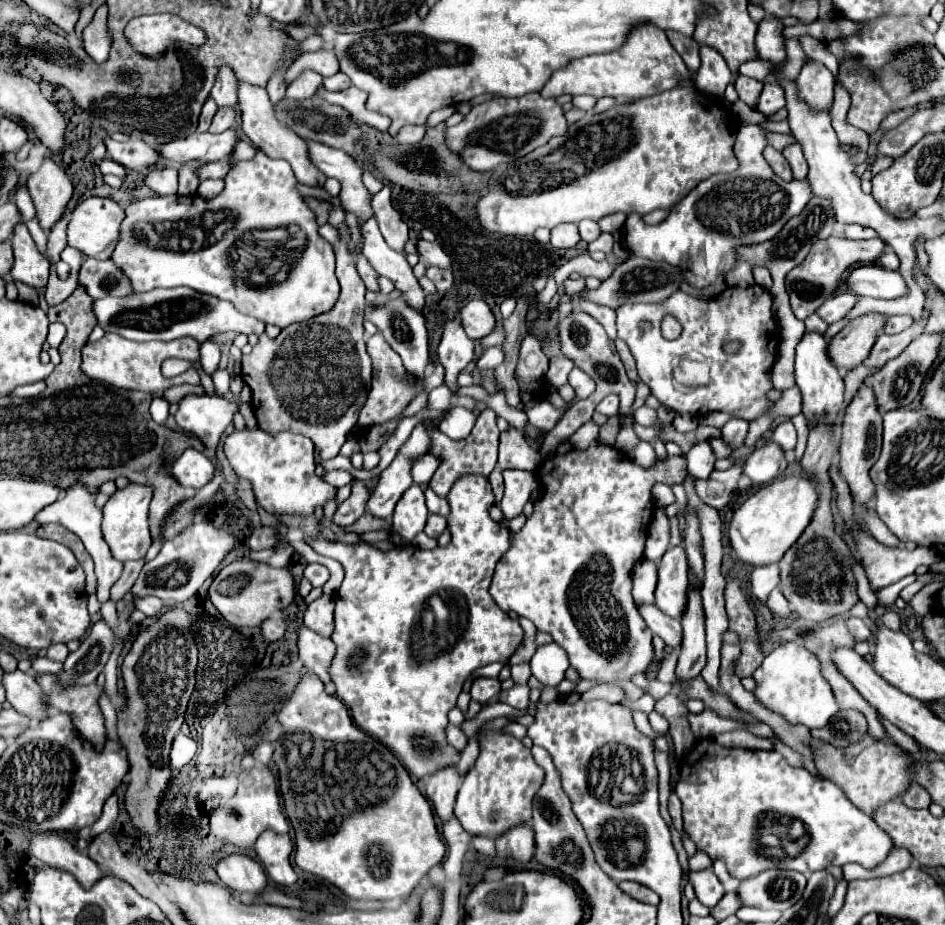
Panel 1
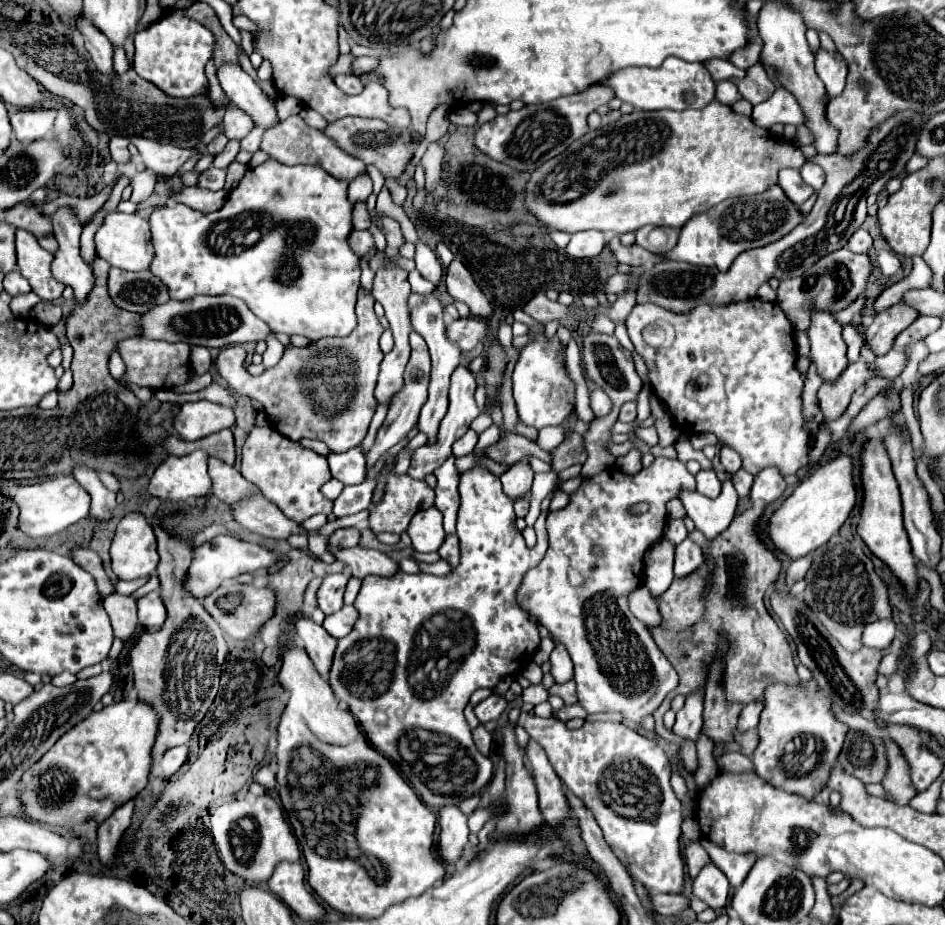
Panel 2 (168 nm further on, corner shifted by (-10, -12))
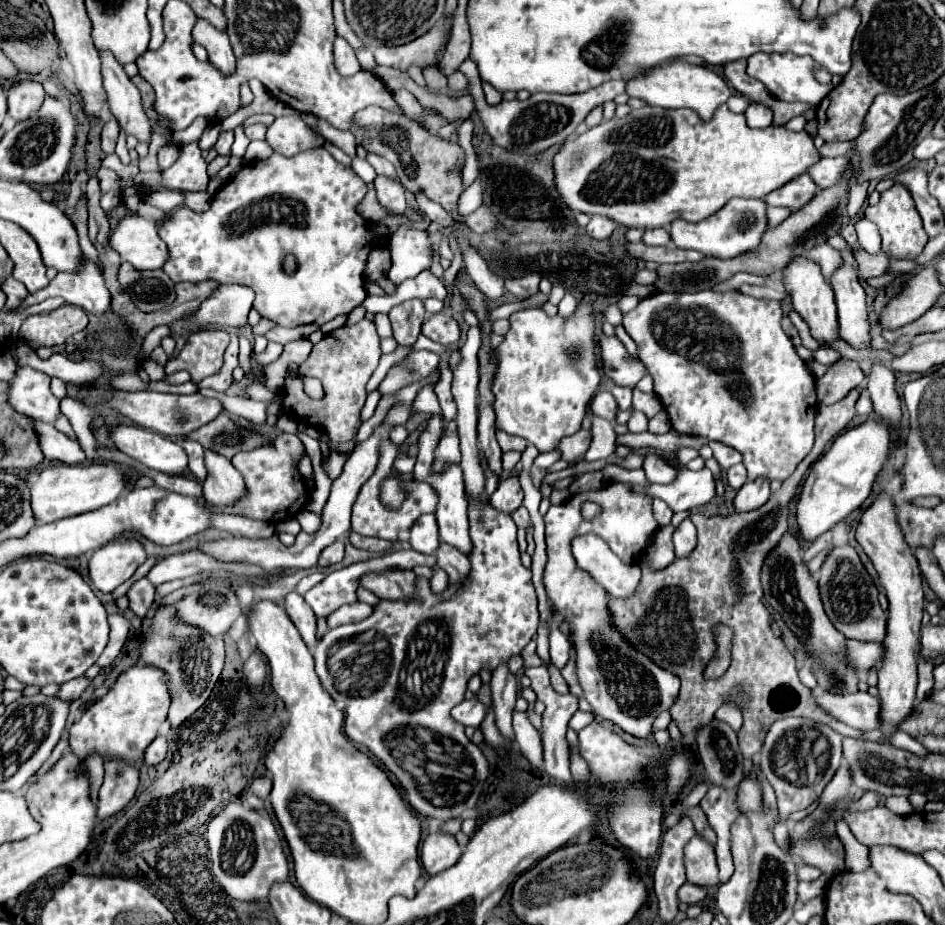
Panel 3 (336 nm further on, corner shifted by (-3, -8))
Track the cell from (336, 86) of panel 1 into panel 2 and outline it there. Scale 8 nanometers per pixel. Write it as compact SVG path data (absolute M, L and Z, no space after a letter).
M340 73L340 75L334 77L334 81L336 81L336 85L340 85L340 89L344 89L344 93L348 93L348 95L358 95L358 93L362 93L362 89L364 89L360 77L358 77L358 75L352 75L352 73L350 73L350 75Z

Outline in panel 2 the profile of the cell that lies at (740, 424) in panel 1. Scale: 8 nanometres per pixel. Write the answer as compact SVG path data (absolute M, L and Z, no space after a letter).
M722 447L720 449L720 463L722 463L722 469L728 471L728 473L736 473L742 465L742 459L740 455L734 451L734 449L728 449L728 447Z

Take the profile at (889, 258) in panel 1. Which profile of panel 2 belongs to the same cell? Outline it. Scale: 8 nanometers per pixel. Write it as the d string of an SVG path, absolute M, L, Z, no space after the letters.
M882 249L882 251L878 251L878 265L880 265L880 271L884 273L884 275L894 275L894 273L898 273L900 271L900 261L898 261L898 257L892 253L892 251L886 251L886 249Z

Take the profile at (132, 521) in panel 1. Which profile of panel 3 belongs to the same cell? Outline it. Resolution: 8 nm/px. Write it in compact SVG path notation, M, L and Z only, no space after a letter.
M125 537L113 541L113 545L105 545L105 549L97 549L91 555L89 577L99 591L111 593L127 581L145 559L147 553L143 545L135 537Z

